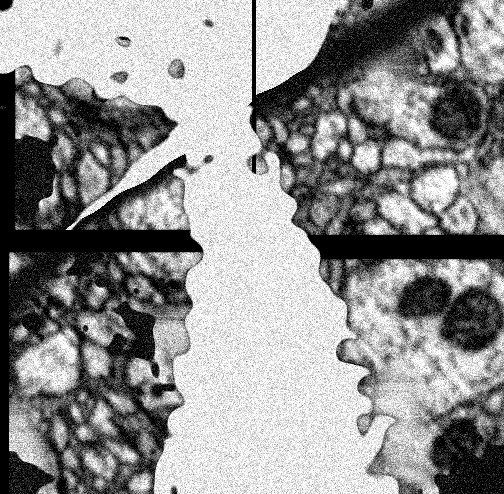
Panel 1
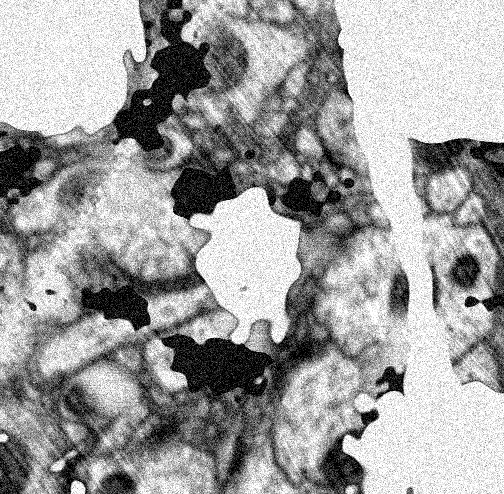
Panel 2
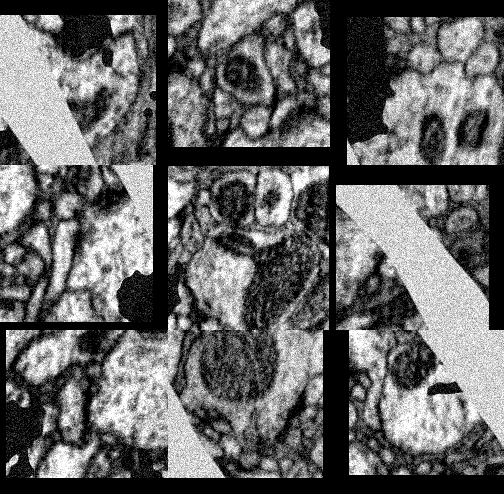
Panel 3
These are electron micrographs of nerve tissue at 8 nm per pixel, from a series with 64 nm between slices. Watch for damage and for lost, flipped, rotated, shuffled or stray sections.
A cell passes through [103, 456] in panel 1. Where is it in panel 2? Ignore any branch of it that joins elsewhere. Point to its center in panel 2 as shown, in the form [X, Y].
[78, 431]

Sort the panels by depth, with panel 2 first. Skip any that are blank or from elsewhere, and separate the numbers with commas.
2, 3, 1

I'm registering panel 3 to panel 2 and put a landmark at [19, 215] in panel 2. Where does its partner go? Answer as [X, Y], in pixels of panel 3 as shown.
[33, 362]

